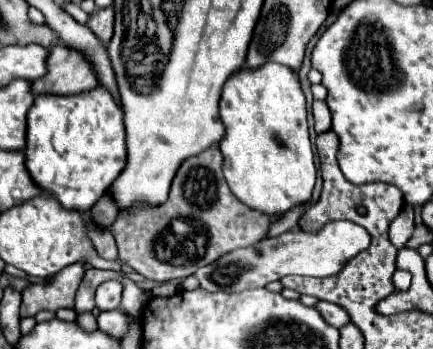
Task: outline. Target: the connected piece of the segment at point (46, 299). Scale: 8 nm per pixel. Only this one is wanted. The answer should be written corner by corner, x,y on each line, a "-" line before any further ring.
78,261
64,267
52,279
28,285
22,291
20,315
34,317
42,309
48,309
48,311
58,311
62,307
74,309
74,293
84,277
84,271
86,271
86,263

